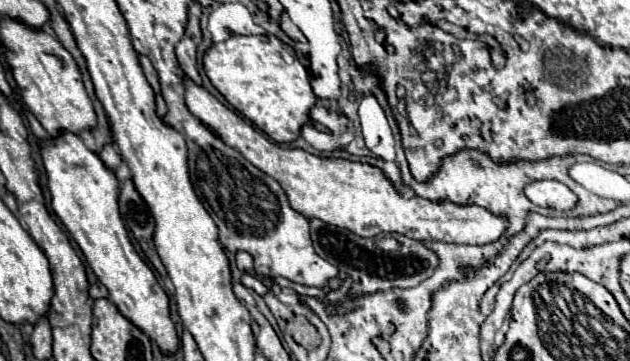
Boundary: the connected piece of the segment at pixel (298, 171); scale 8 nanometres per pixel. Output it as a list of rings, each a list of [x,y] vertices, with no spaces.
[[[184,75],[184,97],[188,111],[198,117],[206,127],[210,127],[228,147],[240,151],[254,167],[272,175],[284,189],[288,203],[294,211],[306,219],[322,219],[340,229],[348,229],[360,237],[376,237],[378,233],[402,233],[418,241],[446,241],[446,243],[466,243],[484,245],[494,243],[508,227],[504,217],[496,217],[478,205],[454,205],[448,201],[432,203],[420,197],[404,199],[396,193],[392,183],[384,177],[378,167],[366,163],[354,163],[348,159],[328,159],[316,157],[302,149],[282,149],[274,141],[244,121],[240,115],[222,105],[212,93],[196,85]]]

